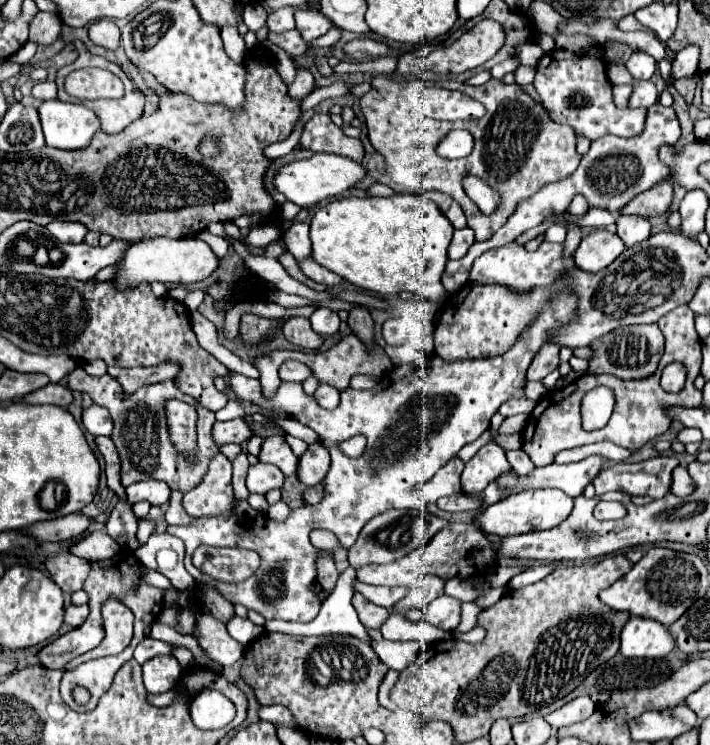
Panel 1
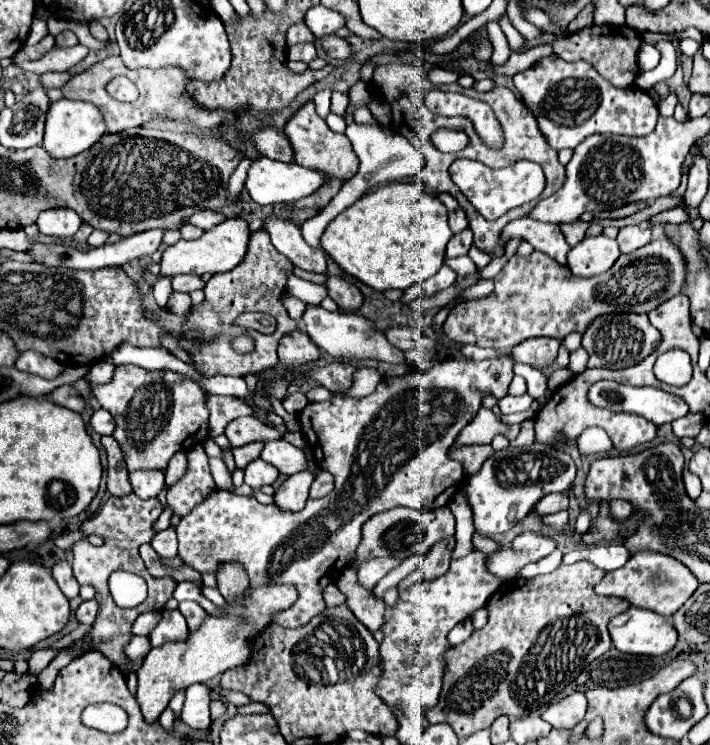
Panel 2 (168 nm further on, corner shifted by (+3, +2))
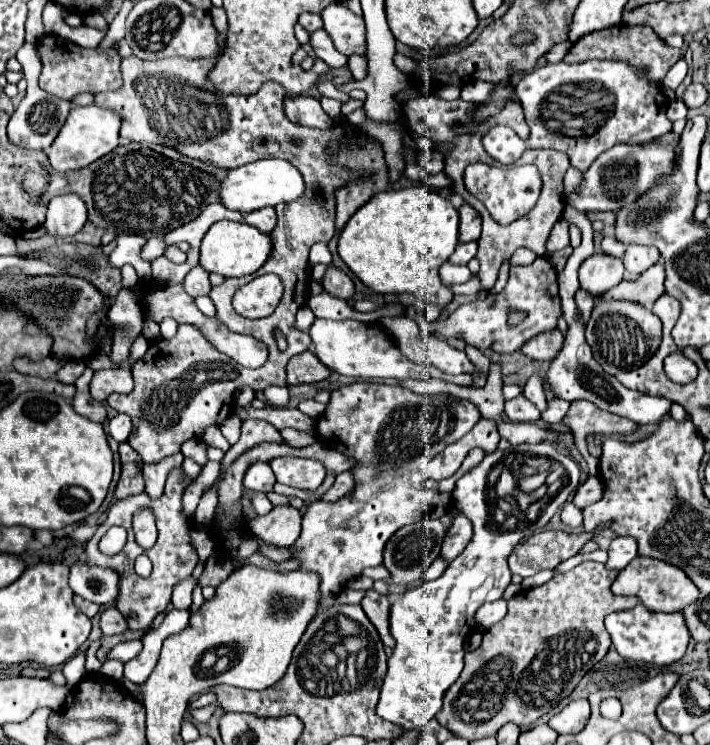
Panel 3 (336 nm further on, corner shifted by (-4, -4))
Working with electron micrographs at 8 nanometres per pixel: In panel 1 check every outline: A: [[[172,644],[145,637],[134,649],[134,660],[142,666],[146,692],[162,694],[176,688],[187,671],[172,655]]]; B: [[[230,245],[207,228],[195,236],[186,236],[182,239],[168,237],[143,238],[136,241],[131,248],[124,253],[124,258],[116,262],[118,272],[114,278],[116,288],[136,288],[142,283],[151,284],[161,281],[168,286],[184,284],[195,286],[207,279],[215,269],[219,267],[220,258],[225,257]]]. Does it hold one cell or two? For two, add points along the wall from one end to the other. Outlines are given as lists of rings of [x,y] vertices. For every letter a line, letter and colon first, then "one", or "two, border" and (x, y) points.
A: two, border (171, 655), (159, 654), (153, 656), (142, 666)
B: two, border (193, 236), (203, 240), (219, 258)

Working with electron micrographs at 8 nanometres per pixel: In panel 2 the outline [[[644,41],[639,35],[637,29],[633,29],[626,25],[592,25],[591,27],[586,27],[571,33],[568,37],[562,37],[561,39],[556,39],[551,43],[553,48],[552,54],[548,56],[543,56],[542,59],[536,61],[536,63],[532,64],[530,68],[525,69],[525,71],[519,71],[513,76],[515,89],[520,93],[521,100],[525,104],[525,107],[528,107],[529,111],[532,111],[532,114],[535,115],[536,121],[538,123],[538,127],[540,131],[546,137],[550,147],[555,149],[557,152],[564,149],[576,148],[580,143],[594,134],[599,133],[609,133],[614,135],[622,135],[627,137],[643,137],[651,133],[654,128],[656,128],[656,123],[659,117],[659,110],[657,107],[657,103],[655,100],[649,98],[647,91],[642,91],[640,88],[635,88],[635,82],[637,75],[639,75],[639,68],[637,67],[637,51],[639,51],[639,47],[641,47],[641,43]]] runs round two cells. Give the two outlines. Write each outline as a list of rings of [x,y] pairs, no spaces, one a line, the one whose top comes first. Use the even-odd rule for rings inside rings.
[[[592,25],[551,43],[553,53],[568,62],[584,61],[596,68],[600,76],[622,89],[635,86],[639,68],[637,51],[644,41],[637,29],[626,25]]]
[[[556,53],[543,56],[525,71],[519,71],[513,76],[515,89],[520,93],[521,100],[535,115],[540,131],[546,137],[550,147],[557,152],[576,148],[580,143],[594,134],[609,133],[627,137],[643,137],[656,128],[659,110],[655,100],[649,98],[647,91],[630,86],[622,89],[616,87],[600,76],[595,67],[584,61],[568,62]]]

